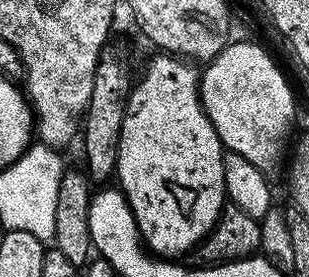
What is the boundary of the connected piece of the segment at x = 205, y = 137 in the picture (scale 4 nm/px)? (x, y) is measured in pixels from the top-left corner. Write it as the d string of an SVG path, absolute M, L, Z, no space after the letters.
M159 53L148 64L142 80L133 85L130 91L129 102L126 104L124 125L120 132L120 150L117 154L116 182L125 195L128 206L136 218L136 226L142 235L142 242L153 255L159 258L182 258L186 251L197 249L204 237L212 230L212 226L222 213L222 206L226 200L226 187L224 186L223 158L225 156L222 140L216 134L215 127L203 110L201 96L198 90L200 79L197 69L181 57L174 57L169 53Z

